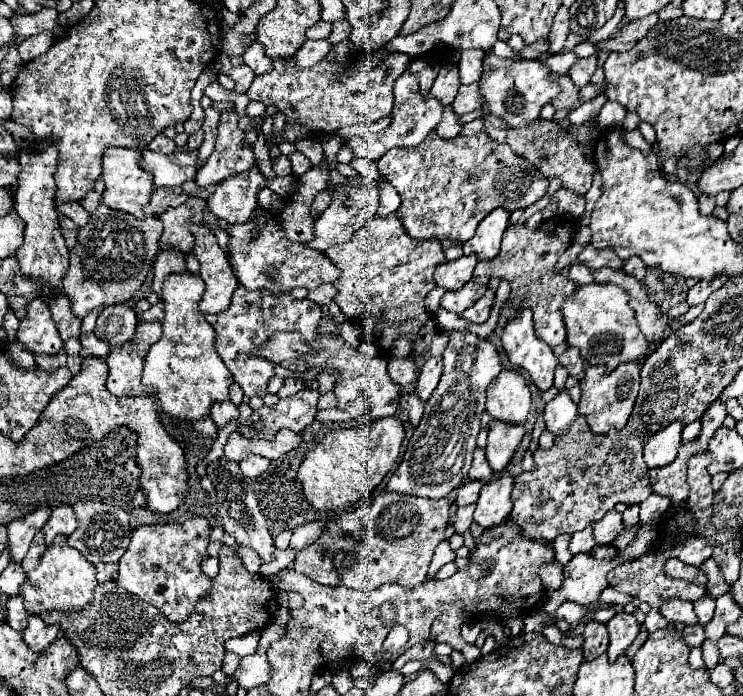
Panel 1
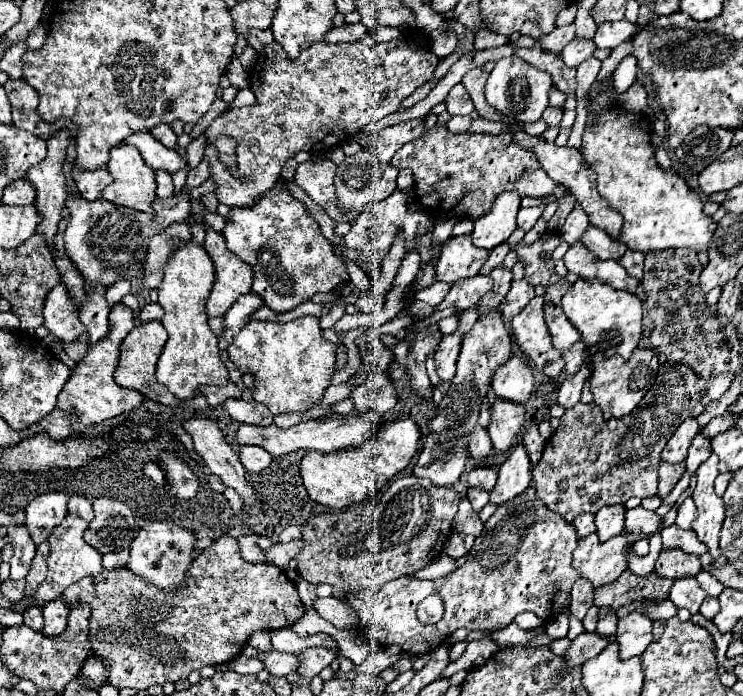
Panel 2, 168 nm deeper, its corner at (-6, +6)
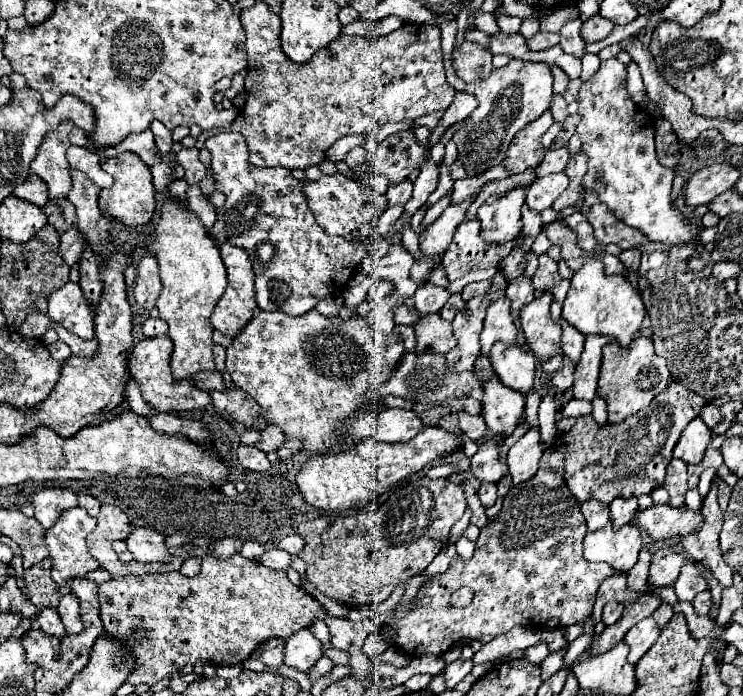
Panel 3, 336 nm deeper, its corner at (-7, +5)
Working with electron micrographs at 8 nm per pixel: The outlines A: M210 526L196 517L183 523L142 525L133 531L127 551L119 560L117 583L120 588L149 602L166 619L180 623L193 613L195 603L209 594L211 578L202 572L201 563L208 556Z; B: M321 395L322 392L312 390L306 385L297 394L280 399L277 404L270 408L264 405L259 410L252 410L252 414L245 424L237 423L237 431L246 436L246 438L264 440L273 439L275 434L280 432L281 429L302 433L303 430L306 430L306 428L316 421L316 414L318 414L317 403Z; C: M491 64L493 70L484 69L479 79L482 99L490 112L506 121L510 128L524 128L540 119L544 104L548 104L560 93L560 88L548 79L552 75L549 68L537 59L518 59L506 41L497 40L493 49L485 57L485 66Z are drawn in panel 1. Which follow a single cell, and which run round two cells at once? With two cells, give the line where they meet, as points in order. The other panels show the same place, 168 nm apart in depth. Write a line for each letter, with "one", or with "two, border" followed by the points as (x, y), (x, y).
A: one
B: one
C: two, border (489, 52), (501, 57), (517, 59)

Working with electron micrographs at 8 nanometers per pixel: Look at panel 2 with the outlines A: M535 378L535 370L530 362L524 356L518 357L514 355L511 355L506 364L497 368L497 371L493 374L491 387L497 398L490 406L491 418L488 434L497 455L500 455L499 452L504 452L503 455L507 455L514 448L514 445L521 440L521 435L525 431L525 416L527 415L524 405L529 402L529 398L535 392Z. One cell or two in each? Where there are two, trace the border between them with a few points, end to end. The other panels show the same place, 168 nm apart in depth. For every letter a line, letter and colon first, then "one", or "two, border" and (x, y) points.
A: two, border (497, 398), (501, 397), (523, 405)

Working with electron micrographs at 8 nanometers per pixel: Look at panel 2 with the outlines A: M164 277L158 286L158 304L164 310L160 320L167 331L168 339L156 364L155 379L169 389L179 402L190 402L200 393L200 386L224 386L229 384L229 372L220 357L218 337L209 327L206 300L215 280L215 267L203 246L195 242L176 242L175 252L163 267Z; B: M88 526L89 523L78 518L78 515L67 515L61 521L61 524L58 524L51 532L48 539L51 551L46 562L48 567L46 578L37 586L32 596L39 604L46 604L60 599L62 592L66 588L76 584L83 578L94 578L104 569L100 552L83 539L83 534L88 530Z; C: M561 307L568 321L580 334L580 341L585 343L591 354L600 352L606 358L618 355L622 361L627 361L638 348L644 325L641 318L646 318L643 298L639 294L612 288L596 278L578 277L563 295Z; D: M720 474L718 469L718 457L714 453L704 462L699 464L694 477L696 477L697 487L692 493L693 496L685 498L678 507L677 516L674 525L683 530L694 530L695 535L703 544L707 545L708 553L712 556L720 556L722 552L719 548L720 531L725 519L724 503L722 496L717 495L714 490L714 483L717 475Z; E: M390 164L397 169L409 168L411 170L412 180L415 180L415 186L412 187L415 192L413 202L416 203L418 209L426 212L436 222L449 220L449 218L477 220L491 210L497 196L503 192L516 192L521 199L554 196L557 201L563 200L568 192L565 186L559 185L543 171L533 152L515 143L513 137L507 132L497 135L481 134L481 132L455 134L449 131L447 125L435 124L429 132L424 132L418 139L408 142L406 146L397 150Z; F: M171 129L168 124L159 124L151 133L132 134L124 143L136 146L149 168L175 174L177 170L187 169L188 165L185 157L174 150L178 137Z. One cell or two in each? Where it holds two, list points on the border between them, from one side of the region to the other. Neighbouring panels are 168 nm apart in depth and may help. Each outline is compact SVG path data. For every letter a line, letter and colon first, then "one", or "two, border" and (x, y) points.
A: one
B: one
C: one
D: two, border (690, 497), (696, 509), (695, 518), (691, 525), (692, 528)
E: one
F: two, border (150, 134), (167, 147), (173, 149)

